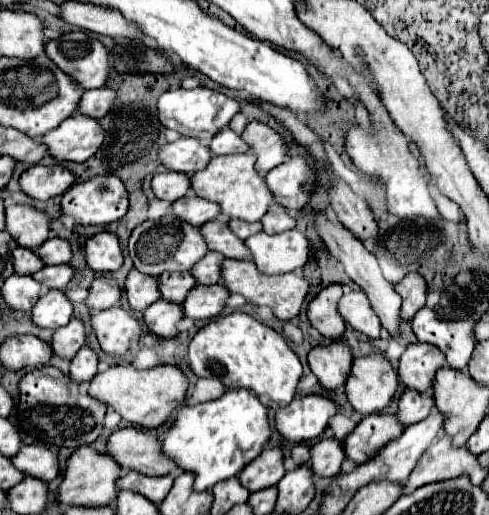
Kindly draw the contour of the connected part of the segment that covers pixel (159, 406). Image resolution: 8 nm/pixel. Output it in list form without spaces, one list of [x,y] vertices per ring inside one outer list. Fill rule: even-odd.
[[[125,363],[125,365],[109,367],[103,373],[97,373],[95,379],[91,381],[89,395],[111,405],[125,421],[137,427],[155,429],[167,423],[173,411],[183,407],[187,387],[189,387],[189,381],[177,365],[157,365],[153,369],[135,369],[131,363]]]

